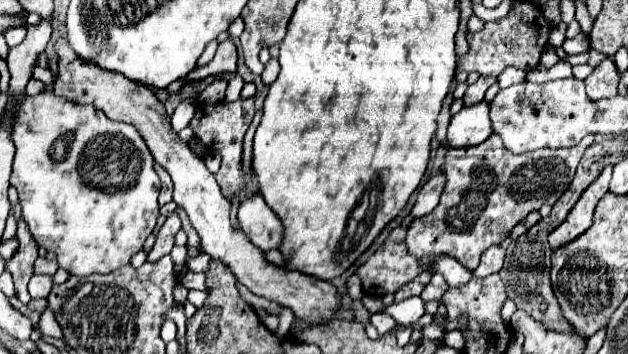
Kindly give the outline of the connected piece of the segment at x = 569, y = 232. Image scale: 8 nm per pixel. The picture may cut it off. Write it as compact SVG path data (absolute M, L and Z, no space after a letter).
M606 166L598 174L598 178L582 192L580 200L568 212L566 220L554 232L550 232L548 242L552 248L558 248L558 246L574 240L576 236L580 236L582 232L586 232L592 226L592 212L594 212L598 200L608 192L610 174L612 174L612 166Z

